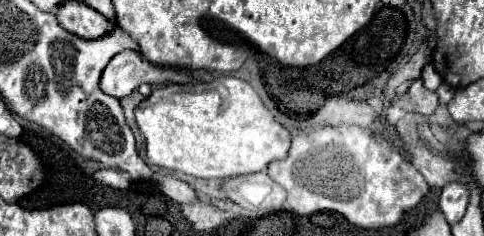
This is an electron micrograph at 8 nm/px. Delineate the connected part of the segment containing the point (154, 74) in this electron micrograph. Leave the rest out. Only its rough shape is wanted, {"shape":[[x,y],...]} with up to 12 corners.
{"shape":[[123,50],[105,66],[101,92],[121,100],[143,82],[195,80],[177,68],[153,66]]}

